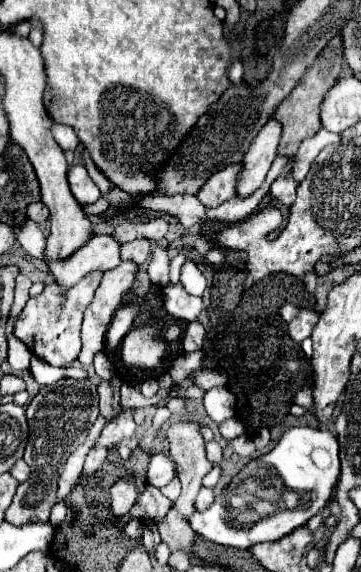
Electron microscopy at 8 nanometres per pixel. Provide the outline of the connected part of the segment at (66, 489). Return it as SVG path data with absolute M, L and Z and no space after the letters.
M100 416L100 418L96 420L96 424L92 426L92 432L88 434L88 440L84 442L84 446L80 446L80 448L78 448L78 450L76 450L76 452L66 460L64 472L62 472L62 474L60 474L60 478L58 478L58 490L56 490L56 500L58 500L58 502L60 502L60 500L66 500L66 498L70 496L72 488L76 486L76 482L78 482L80 474L82 474L84 458L86 458L86 454L88 454L90 446L94 444L96 436L100 434L100 428L104 428L104 424L106 424L106 420Z

